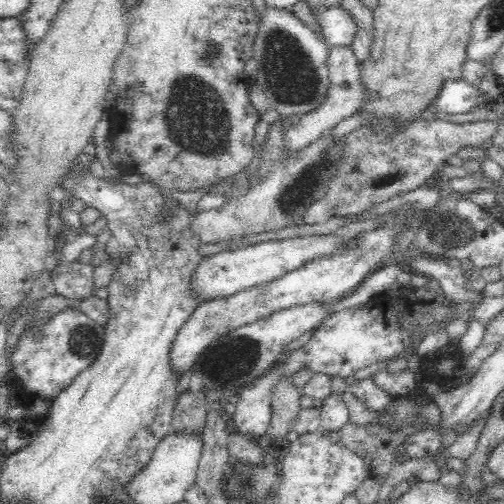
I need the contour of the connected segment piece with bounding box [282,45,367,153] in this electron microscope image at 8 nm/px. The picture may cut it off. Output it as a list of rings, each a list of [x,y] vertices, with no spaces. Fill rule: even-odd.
[[[328,45],[329,58],[327,61],[330,89],[326,99],[316,106],[315,110],[300,116],[301,120],[296,126],[290,126],[285,131],[285,138],[282,139],[282,147],[293,153],[299,148],[314,142],[320,138],[324,132],[330,132],[336,127],[344,118],[348,118],[358,112],[360,106],[364,106],[367,102],[367,93],[363,82],[361,82],[361,68],[356,59],[356,54],[351,47],[338,47]]]

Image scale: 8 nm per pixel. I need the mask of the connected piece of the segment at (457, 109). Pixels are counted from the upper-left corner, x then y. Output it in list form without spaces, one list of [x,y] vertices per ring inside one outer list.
[[[463,78],[448,80],[442,86],[435,104],[443,117],[445,114],[464,114],[474,107],[480,106],[483,95],[474,86],[470,86]]]

